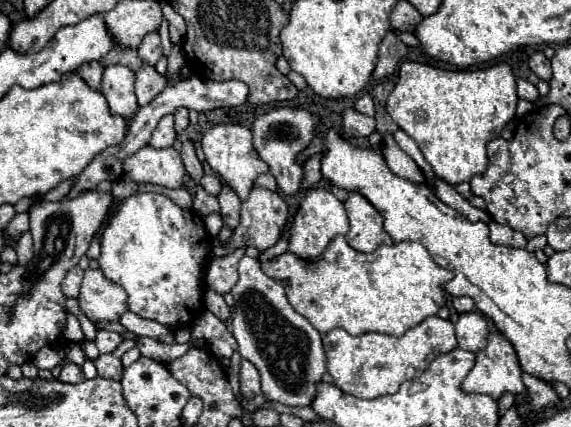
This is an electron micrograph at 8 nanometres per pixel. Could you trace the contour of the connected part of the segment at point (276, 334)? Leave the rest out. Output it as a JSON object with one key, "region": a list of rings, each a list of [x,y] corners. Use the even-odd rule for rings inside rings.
{"region":[[[244,256],[238,264],[238,274],[240,278],[232,288],[232,296],[236,300],[232,308],[232,334],[238,342],[238,352],[244,360],[252,362],[258,368],[262,378],[262,392],[268,400],[280,402],[284,406],[310,406],[310,402],[316,396],[316,384],[322,380],[322,374],[326,372],[326,356],[320,332],[290,306],[284,286],[268,278],[262,272],[258,260]]]}

